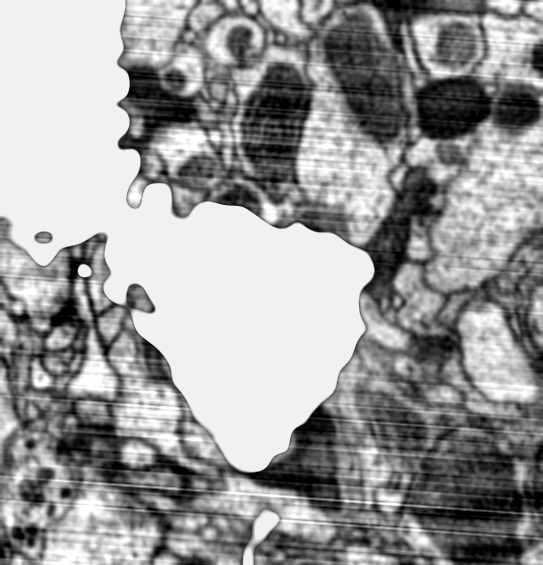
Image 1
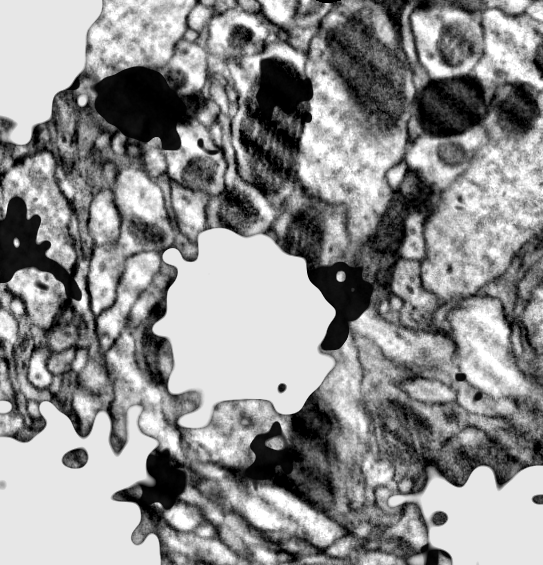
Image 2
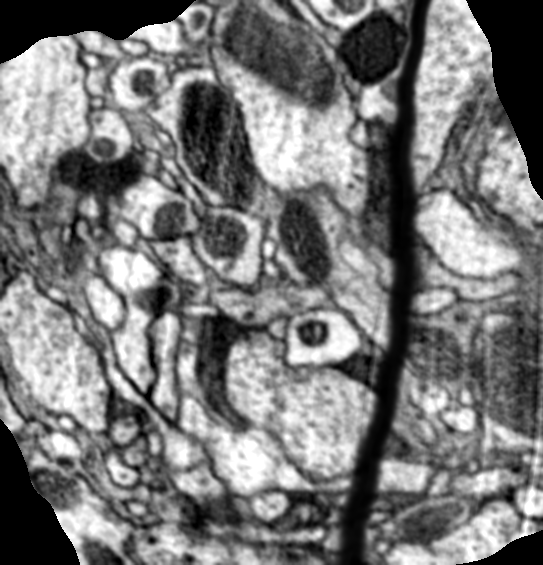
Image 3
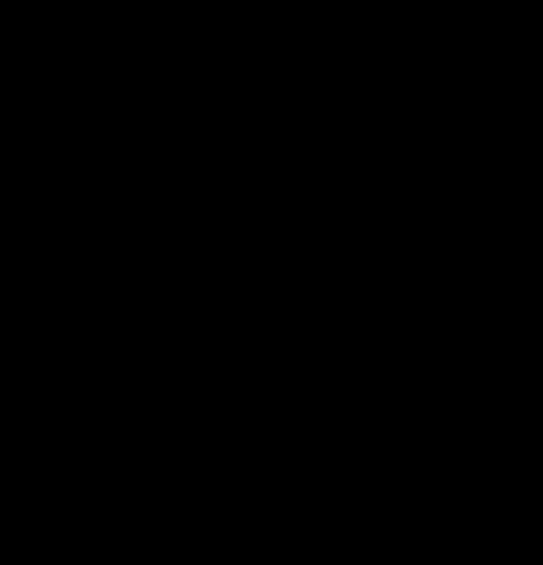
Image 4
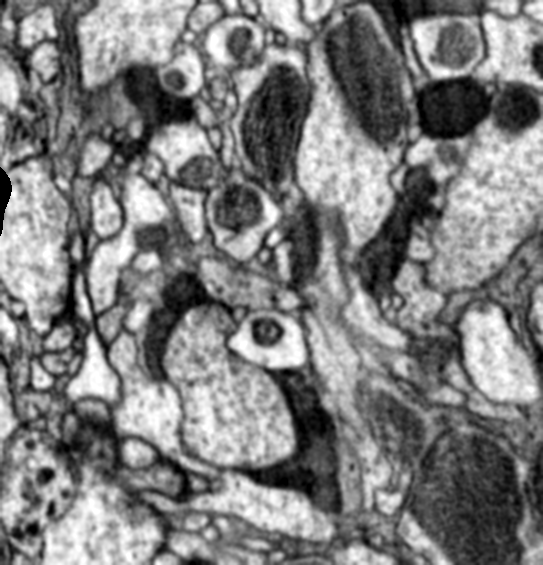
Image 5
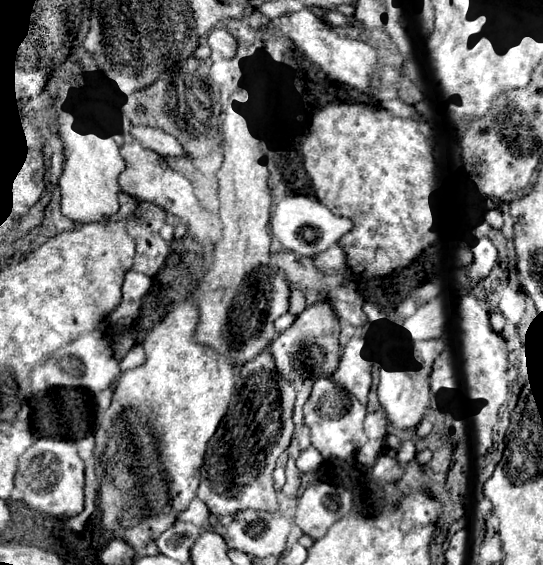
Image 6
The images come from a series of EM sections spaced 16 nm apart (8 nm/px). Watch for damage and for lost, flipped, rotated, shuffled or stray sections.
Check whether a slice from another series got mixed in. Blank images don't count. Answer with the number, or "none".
none

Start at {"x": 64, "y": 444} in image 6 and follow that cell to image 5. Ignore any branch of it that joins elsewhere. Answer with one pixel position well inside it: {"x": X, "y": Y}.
{"x": 450, "y": 47}

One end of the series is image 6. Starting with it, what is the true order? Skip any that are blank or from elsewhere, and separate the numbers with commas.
6, 2, 3, 1, 5

